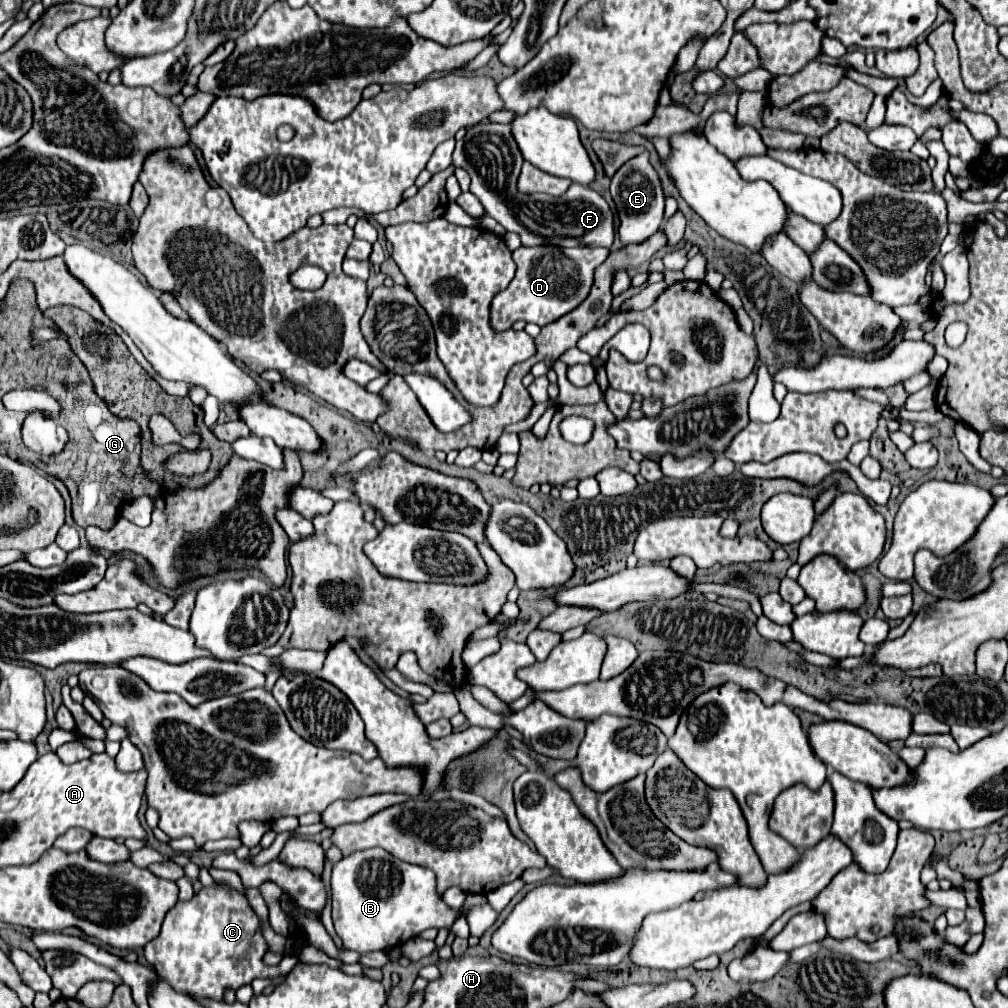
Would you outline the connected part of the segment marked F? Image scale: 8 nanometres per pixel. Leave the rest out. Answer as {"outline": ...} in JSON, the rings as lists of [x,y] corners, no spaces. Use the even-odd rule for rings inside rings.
{"outline":[[[481,122],[467,128],[463,140],[457,142],[453,152],[453,166],[467,170],[471,176],[471,192],[481,200],[485,212],[495,218],[505,230],[517,232],[523,246],[603,246],[611,248],[615,238],[613,212],[603,196],[599,196],[589,186],[571,184],[563,196],[549,194],[521,194],[517,192],[515,168],[523,164],[521,150],[513,140],[509,124]]]}

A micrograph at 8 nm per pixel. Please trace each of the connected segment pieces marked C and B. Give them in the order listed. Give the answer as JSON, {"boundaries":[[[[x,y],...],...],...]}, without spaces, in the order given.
{"boundaries":[[[[229,886],[203,888],[187,902],[177,902],[165,916],[161,932],[147,944],[145,958],[157,970],[157,974],[169,982],[177,992],[189,992],[193,996],[209,996],[215,1000],[223,998],[223,990],[231,986],[237,990],[249,984],[253,978],[267,978],[267,966],[261,962],[267,952],[267,942],[259,932],[259,920],[247,898]]],[[[381,848],[343,856],[331,870],[333,924],[347,950],[359,954],[399,946],[427,928],[451,928],[457,912],[449,912],[435,892],[435,874],[429,868],[407,864]]]]}

